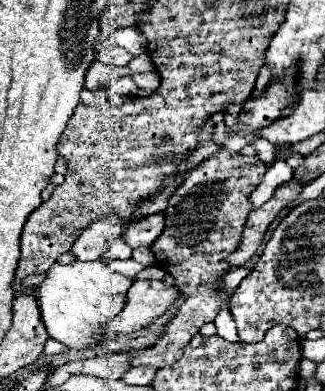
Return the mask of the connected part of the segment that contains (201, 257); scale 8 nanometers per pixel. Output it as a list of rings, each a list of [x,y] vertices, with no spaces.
[[[218,150],[208,160],[192,168],[182,186],[172,194],[164,210],[166,226],[152,244],[152,254],[156,264],[174,278],[174,284],[182,294],[180,308],[176,308],[172,318],[162,326],[158,338],[132,358],[130,368],[162,368],[166,364],[174,364],[174,360],[182,356],[184,344],[198,334],[200,326],[214,320],[222,306],[216,280],[230,268],[226,264],[226,256],[230,250],[238,248],[238,236],[242,234],[248,212],[252,210],[248,196],[260,184],[264,172],[266,166],[258,156]]]

